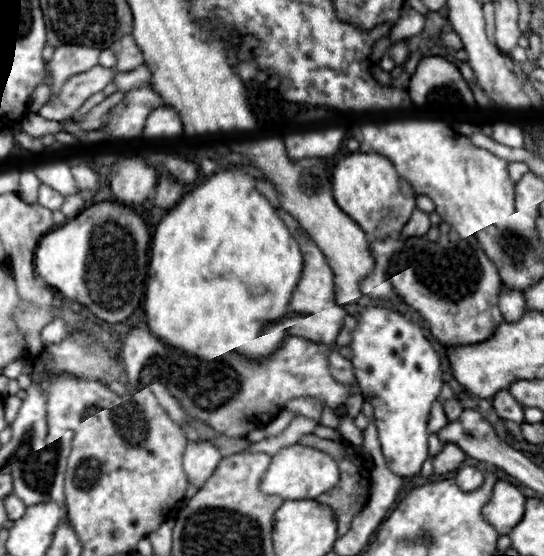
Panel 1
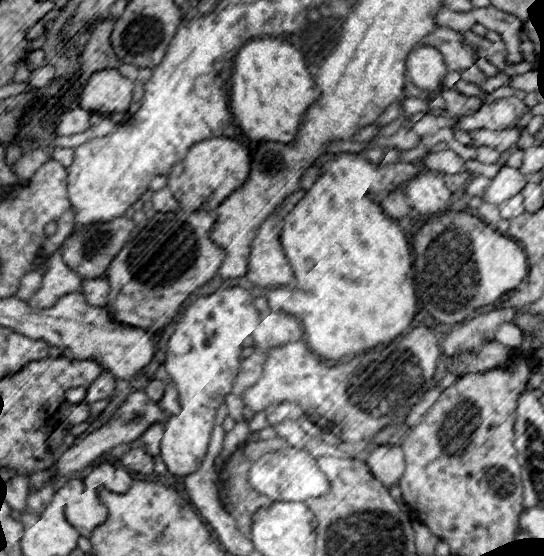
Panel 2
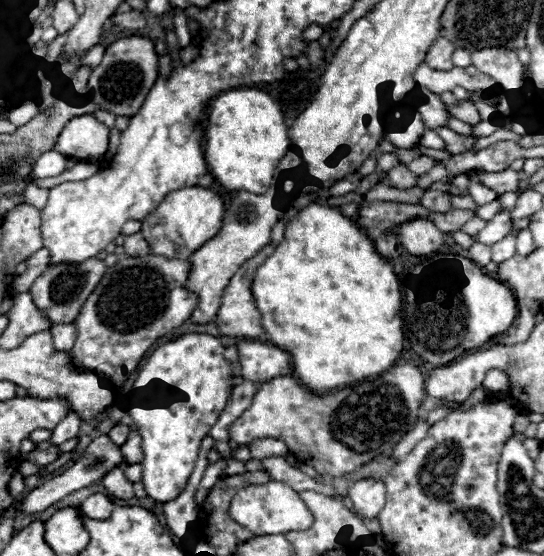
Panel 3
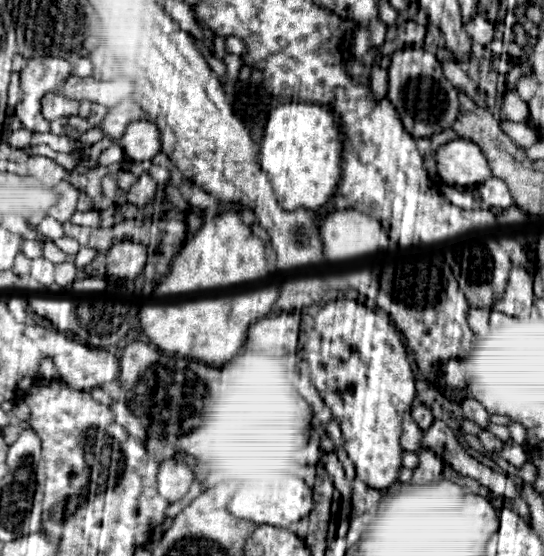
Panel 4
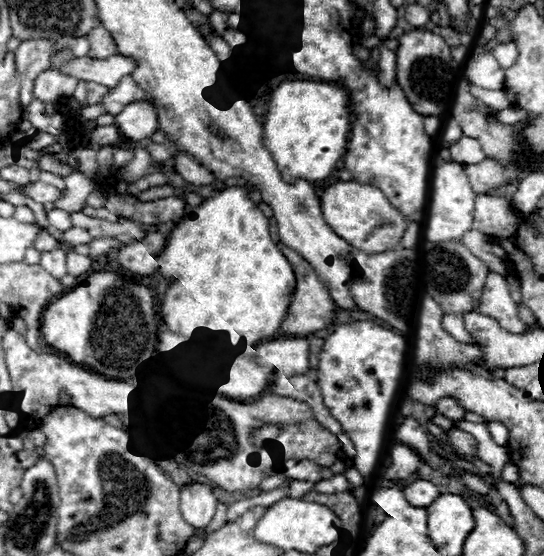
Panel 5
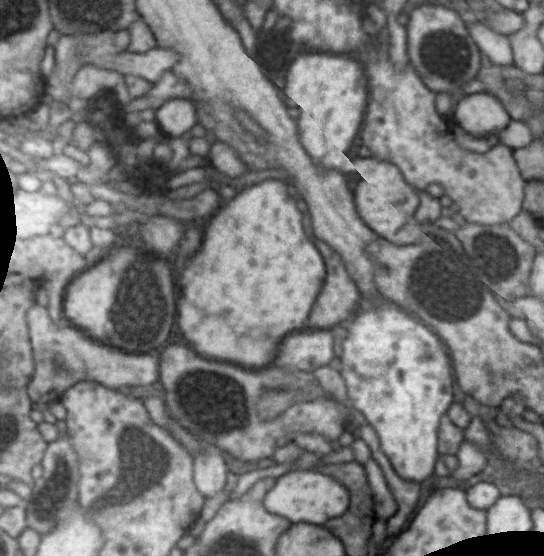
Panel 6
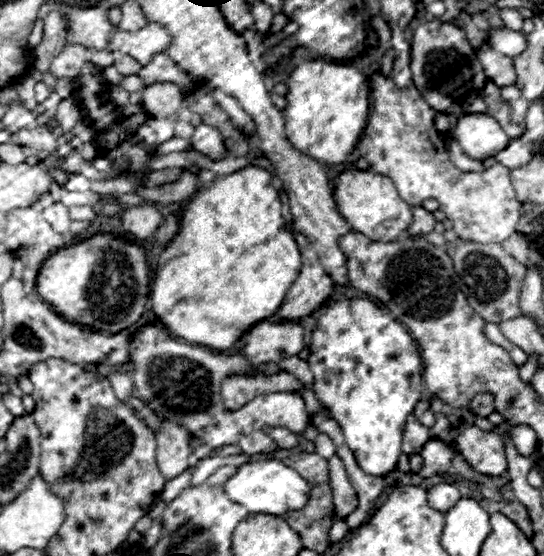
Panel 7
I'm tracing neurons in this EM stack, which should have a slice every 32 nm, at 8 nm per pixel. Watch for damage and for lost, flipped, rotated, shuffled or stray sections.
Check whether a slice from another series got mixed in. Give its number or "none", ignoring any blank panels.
none

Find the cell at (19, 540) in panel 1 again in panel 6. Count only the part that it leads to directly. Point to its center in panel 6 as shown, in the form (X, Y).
(70, 549)

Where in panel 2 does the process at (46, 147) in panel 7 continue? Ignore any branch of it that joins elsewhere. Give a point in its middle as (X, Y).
(500, 141)

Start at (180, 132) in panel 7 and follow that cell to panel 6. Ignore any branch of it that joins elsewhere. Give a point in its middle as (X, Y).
(198, 147)

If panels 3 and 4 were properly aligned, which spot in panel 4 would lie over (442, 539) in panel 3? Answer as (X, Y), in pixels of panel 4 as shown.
(100, 529)

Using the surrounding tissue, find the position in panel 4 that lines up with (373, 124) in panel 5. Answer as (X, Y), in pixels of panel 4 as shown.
(366, 148)

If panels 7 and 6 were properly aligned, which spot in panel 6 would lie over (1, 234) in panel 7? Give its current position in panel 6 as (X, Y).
(24, 262)

